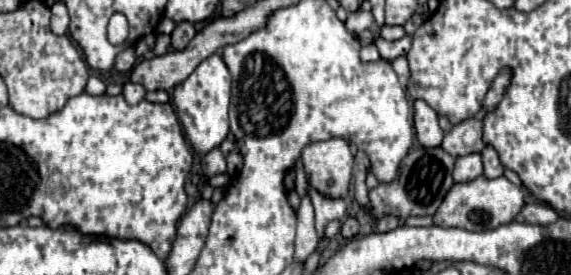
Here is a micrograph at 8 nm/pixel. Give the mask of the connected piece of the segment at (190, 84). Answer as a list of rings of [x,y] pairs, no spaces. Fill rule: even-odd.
[[[213,54],[207,60],[203,60],[187,80],[183,80],[179,86],[173,88],[173,104],[179,122],[183,124],[183,130],[195,152],[207,154],[209,150],[217,148],[229,134],[229,120],[227,120],[229,98],[231,98],[231,74],[221,54]]]

